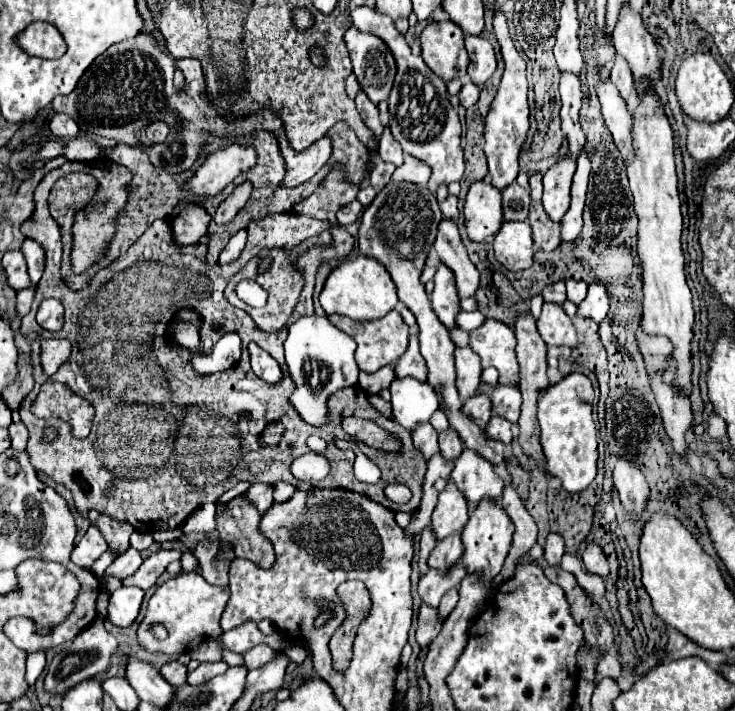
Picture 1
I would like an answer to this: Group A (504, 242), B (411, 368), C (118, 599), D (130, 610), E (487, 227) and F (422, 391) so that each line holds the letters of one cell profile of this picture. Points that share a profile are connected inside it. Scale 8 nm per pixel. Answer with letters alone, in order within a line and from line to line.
A
B
C D
E
F

